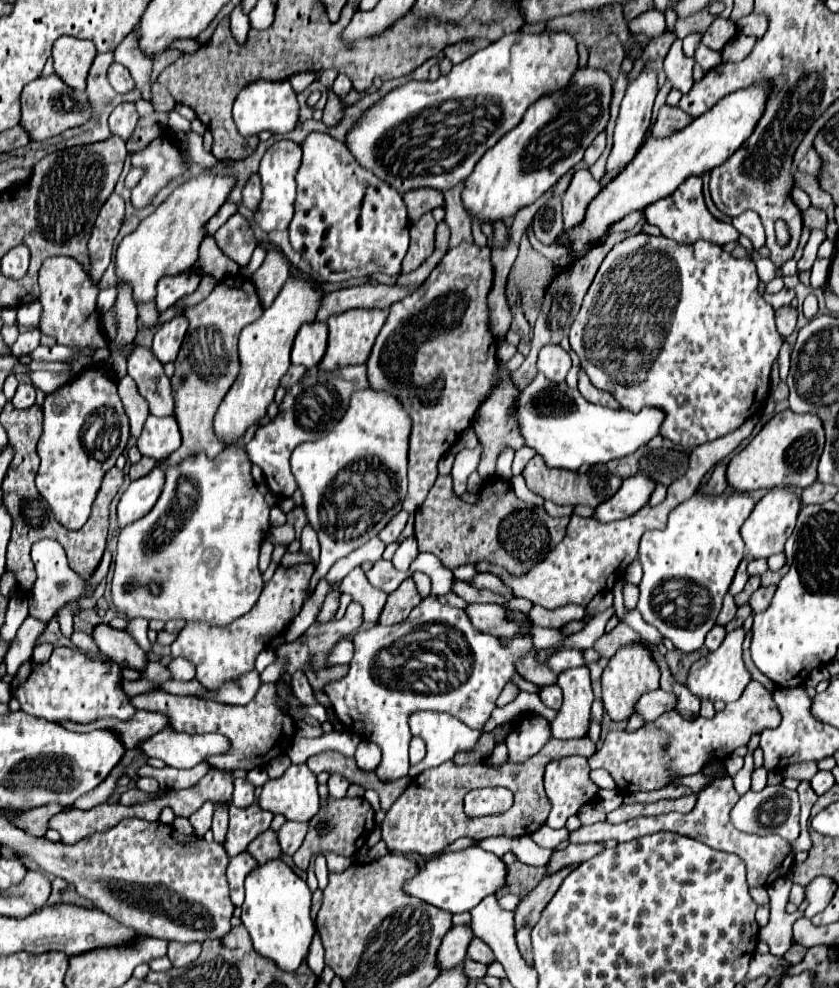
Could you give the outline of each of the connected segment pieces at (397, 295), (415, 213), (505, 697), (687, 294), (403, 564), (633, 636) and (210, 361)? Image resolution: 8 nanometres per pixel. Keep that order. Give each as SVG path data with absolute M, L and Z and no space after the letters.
M356 285L356 287L344 287L332 293L324 293L320 299L320 307L316 311L318 321L326 321L330 315L344 313L348 309L386 309L390 303L402 299L408 295L408 291L414 291L414 287L406 289L400 285Z
M424 187L424 189L412 189L404 193L404 203L408 207L410 221L418 221L424 213L432 211L434 207L444 207L444 199L440 197L440 191Z
M508 681L506 683L506 687L502 689L502 693L500 693L500 697L498 697L498 703L496 705L506 705L506 703L510 703L510 701L514 701L516 697L518 697L518 693L520 693L520 689L518 689L518 685L516 683L512 683L512 681Z
M636 233L626 237L624 241L616 243L610 253L606 255L606 259L602 261L586 297L582 303L582 309L576 317L576 321L570 327L570 345L572 351L578 353L580 357L580 365L586 371L586 375L590 377L590 381L598 387L604 389L608 393L614 395L614 399L630 411L640 411L642 407L650 405L650 407L662 407L668 415L666 415L666 423L662 425L660 435L670 439L674 445L682 445L686 449L694 449L706 441L714 441L722 435L732 433L734 429L738 429L748 417L752 417L756 411L760 411L766 403L768 391L770 391L770 367L774 363L774 359L778 357L778 351L784 343L782 335L778 333L776 325L774 325L774 309L772 305L768 305L760 295L758 295L758 273L756 273L756 265L750 259L736 259L730 253L726 253L720 245L708 243L708 241L700 241L694 245L678 245L672 239L660 235L646 235L646 233Z
M412 535L412 537L406 537L404 543L398 547L398 551L396 551L392 563L394 563L396 569L400 569L400 571L408 571L412 559L414 559L416 555L418 555L418 547L416 547L416 537Z
M620 621L612 631L604 633L600 639L596 639L594 649L596 649L602 657L610 659L610 657L616 653L618 647L622 647L622 645L626 645L626 643L632 643L632 641L644 641L644 639L642 639L636 631L632 631L624 621Z
M244 275L226 277L220 281L214 291L198 305L184 311L190 321L188 337L184 339L176 363L176 373L172 375L172 395L174 395L174 415L180 425L182 445L170 457L158 463L162 471L178 465L190 455L206 453L214 459L222 451L222 443L212 431L212 417L224 399L226 391L232 387L238 369L238 335L244 325L254 323L264 313L254 283Z

